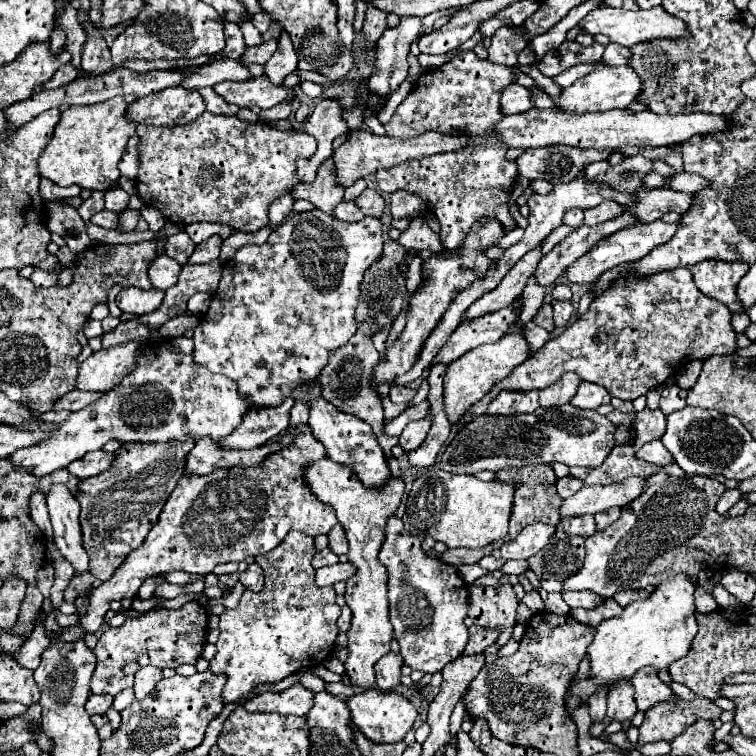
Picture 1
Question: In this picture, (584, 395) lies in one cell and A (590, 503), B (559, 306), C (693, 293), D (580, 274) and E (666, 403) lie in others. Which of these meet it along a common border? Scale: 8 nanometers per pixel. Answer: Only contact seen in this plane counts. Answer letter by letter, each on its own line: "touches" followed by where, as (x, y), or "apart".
A: apart
B: apart
C: touches (599, 385)
D: apart
E: apart

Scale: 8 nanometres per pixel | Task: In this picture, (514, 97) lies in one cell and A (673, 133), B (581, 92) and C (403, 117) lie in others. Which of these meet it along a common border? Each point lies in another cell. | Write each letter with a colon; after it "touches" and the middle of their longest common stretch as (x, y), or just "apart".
A: touches (519, 113)
B: apart
C: touches (500, 97)

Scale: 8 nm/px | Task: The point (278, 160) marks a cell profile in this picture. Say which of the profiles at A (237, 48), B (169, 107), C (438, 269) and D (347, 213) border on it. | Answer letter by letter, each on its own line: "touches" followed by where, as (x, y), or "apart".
A: apart
B: touches (172, 125)
C: apart
D: apart

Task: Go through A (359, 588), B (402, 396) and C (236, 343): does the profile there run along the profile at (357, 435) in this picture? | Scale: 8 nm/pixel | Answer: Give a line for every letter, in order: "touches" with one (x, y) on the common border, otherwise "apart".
A: touches (359, 478)
B: apart
C: touches (300, 385)

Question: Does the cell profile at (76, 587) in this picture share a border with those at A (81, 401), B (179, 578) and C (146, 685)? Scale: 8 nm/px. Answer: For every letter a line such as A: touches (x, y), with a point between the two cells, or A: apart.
A: apart
B: apart
C: apart

